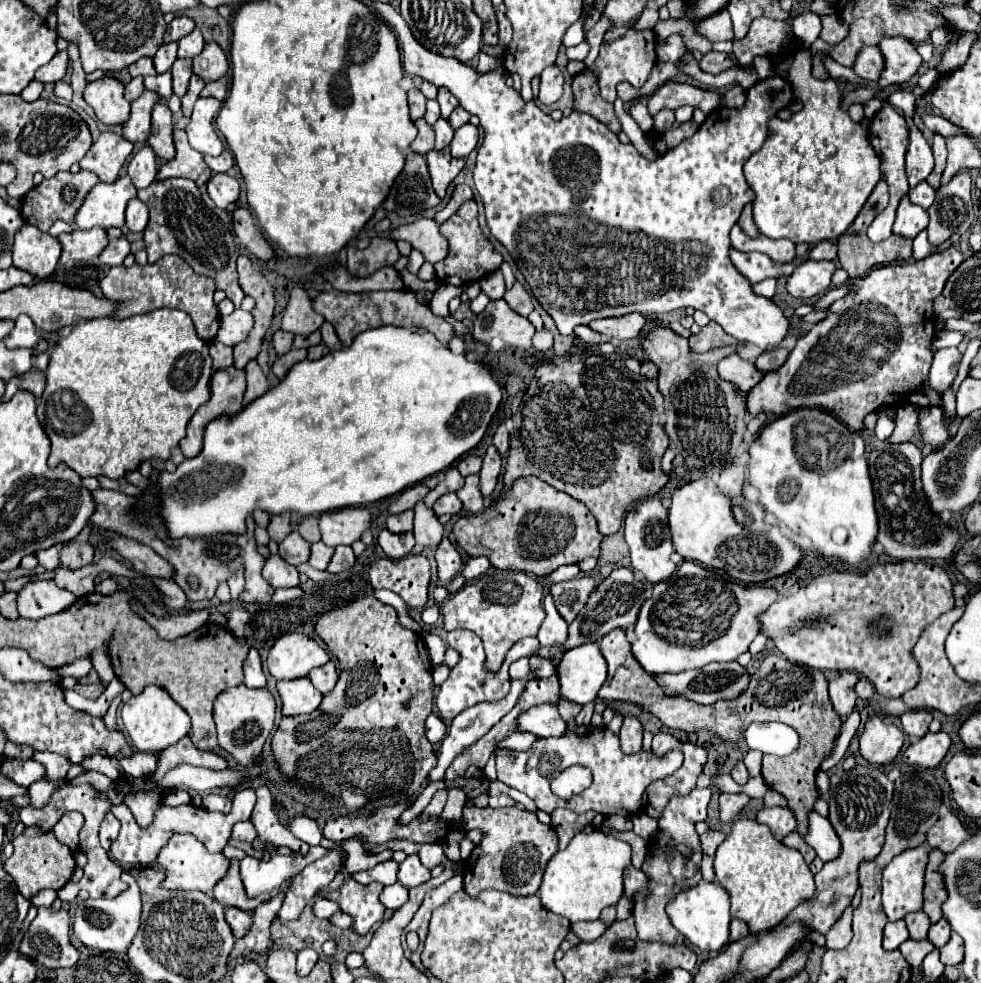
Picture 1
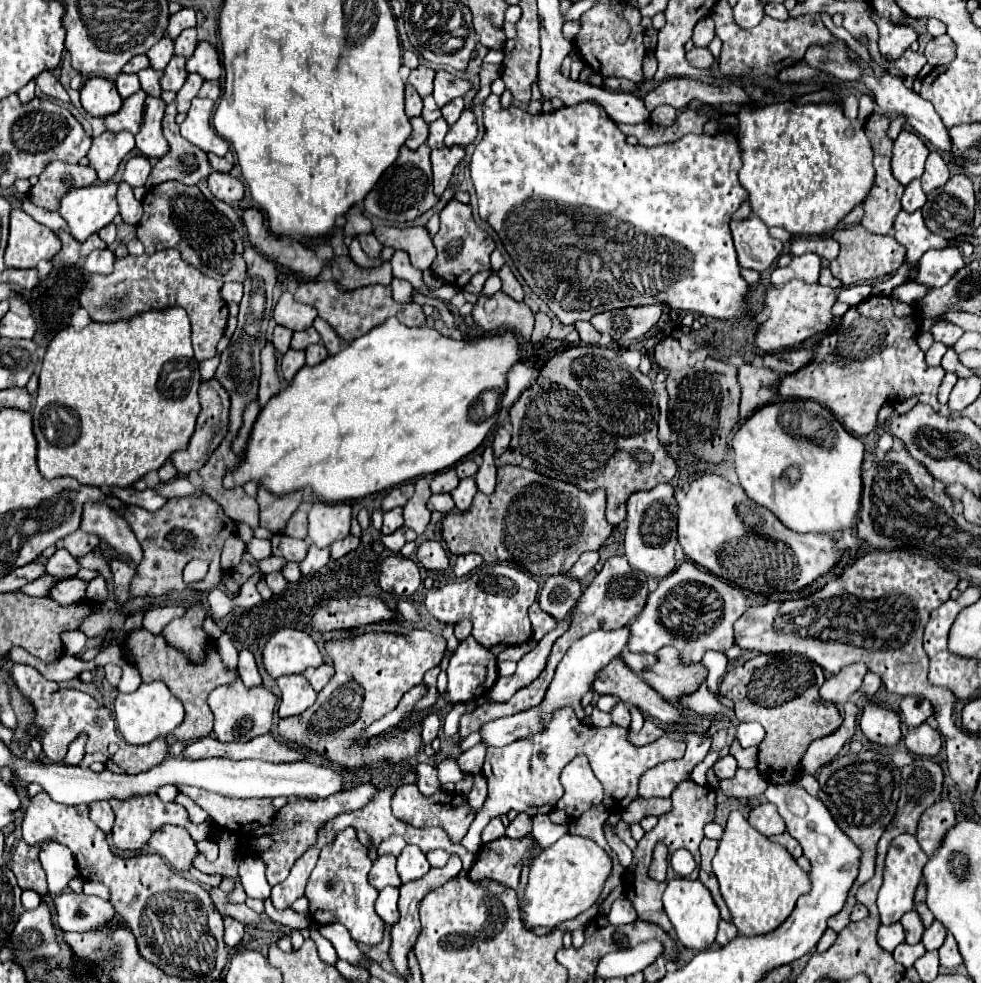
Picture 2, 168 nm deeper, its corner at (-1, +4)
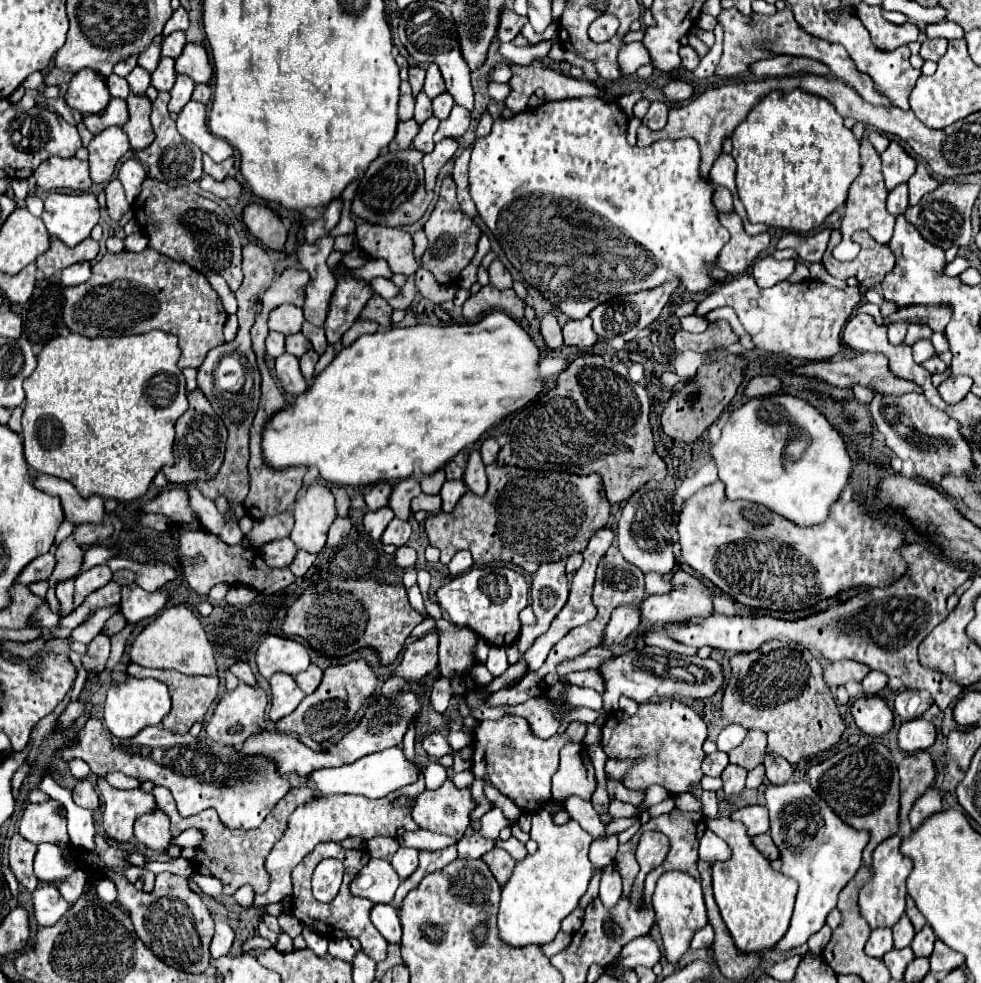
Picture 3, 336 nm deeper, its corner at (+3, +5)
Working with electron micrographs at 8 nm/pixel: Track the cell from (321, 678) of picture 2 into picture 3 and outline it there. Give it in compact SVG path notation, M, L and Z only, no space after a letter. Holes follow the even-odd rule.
M312 663L306 671L298 673L294 679L296 679L296 683L300 685L300 689L302 689L306 695L310 695L310 693L314 693L314 691L318 689L318 685L320 685L320 681L322 681L322 669Z

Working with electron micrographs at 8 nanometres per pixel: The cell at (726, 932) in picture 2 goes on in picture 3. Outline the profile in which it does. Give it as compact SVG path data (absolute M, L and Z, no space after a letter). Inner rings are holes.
M706 925L704 929L700 929L694 939L692 939L692 949L698 949L698 947L710 947L714 943L714 929L712 925Z

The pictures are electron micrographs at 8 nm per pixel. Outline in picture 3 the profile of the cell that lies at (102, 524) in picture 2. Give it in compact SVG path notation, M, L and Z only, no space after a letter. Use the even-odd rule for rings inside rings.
M36 473L36 485L38 489L58 495L62 499L62 509L66 513L66 519L74 525L82 523L92 523L92 525L102 525L106 519L106 509L104 509L104 499L98 495L90 495L88 499L70 485L70 481L58 479L58 477L46 477Z

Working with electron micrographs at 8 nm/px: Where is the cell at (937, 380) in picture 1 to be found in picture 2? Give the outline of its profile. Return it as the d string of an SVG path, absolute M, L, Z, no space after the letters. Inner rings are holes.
M934 342L934 344L928 348L928 352L926 352L926 364L928 364L928 366L938 366L944 354L946 354L946 346L940 344L940 342Z

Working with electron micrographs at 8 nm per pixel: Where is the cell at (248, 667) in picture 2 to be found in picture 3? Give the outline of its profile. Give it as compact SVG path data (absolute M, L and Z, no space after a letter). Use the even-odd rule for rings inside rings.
M246 661L234 663L234 665L230 667L230 671L232 671L242 683L246 683L246 685L256 685L256 677L254 677L254 673L252 673L252 669L250 669L250 665L248 665Z

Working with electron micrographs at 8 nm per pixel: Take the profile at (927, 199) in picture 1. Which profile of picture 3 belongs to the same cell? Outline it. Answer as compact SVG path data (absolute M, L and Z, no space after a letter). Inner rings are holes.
M902 183L888 195L888 211L892 215L900 215L906 211L906 207L908 207L908 187Z

